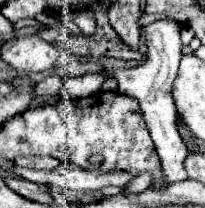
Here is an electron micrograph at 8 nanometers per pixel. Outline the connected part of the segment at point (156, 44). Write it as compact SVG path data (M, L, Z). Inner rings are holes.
M156 21L150 23L146 27L146 59L134 67L134 69L126 69L122 71L120 77L116 77L118 81L118 91L124 95L130 95L134 99L138 99L142 111L144 111L144 119L146 125L150 129L152 141L156 145L156 153L162 161L162 173L166 177L168 183L176 183L176 181L184 181L188 179L188 173L184 169L184 159L188 157L188 147L184 143L184 139L178 133L178 125L176 125L176 105L172 99L172 83L176 79L176 71L178 71L178 63L180 63L180 33L178 33L178 25L176 21Z

